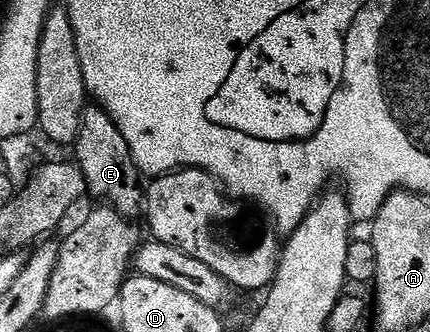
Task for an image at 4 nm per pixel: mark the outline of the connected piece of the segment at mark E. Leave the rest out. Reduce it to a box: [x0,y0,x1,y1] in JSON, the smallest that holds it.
[75,105,146,220]

